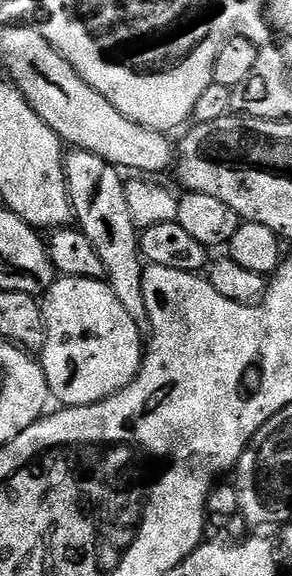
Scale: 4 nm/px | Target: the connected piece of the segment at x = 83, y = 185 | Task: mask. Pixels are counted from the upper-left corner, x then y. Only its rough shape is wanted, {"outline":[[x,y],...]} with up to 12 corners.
{"outline":[[73,149],[75,225],[130,320],[151,331],[145,263],[117,167]]}

